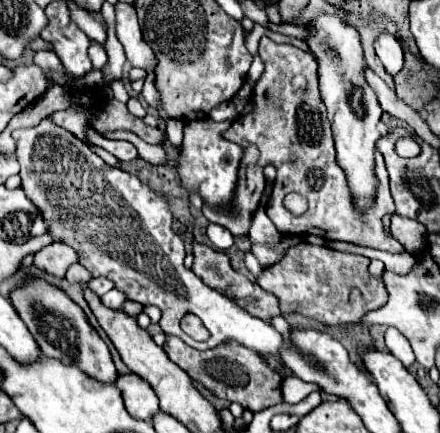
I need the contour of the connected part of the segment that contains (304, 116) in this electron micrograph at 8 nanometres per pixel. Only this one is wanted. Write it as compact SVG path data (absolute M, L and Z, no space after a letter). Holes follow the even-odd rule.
M267 36L259 40L259 56L265 64L265 70L251 94L253 110L237 116L231 128L225 132L225 138L235 144L241 144L245 148L257 146L259 158L255 166L251 166L251 162L241 162L233 214L221 214L203 206L203 214L207 216L207 220L225 226L235 236L245 236L251 226L251 212L259 204L261 192L265 188L263 168L267 164L273 164L277 168L277 180L271 194L271 222L281 234L317 234L327 240L347 240L385 252L401 252L403 246L393 236L385 236L383 230L383 216L393 214L395 204L389 192L389 174L385 170L381 152L375 154L375 172L379 178L375 206L361 214L351 204L345 174L335 160L331 124L327 120L325 104L321 102L317 62L313 60L313 56L293 44L279 44ZM289 192L299 192L307 198L309 210L305 214L293 216L283 208L283 198Z

